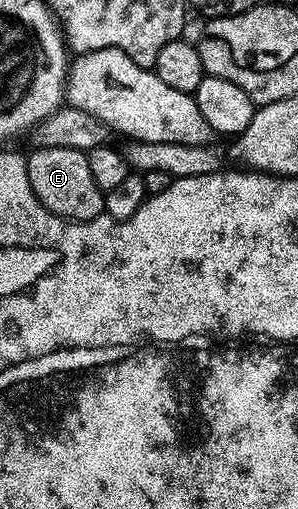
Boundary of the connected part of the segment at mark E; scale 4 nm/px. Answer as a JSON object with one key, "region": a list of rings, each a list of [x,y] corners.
{"region":[[[67,146],[33,148],[27,156],[27,178],[35,198],[47,210],[65,220],[84,222],[93,220],[105,211],[105,197],[91,178],[91,166],[87,166],[87,155],[79,150],[67,150]]]}

